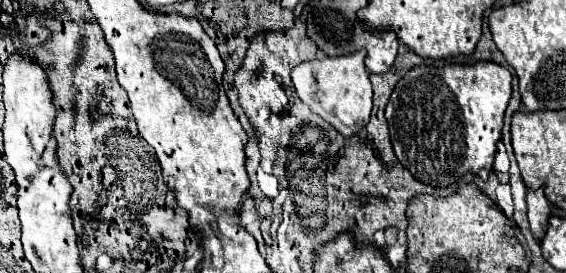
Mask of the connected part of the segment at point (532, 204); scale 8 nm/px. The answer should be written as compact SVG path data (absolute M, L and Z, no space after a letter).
M528 189L526 195L526 203L528 203L528 221L530 221L530 229L532 235L536 239L542 239L546 229L548 229L548 217L550 217L550 203L544 195L542 189Z

